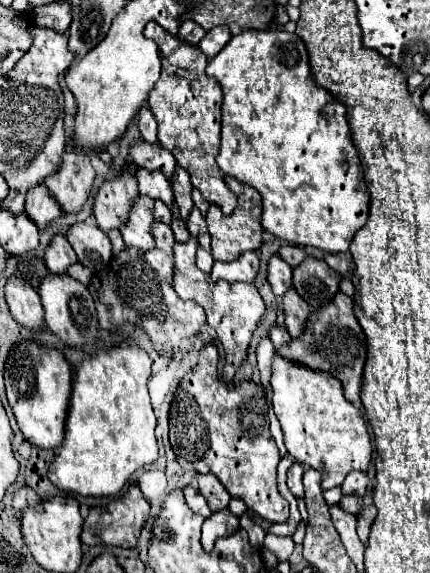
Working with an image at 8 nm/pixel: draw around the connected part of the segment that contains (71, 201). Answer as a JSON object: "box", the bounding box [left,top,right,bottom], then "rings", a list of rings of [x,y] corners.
{"box":[45,141,95,213],"rings":[[[67,141],[67,151],[59,173],[45,179],[45,187],[51,197],[61,205],[65,213],[79,213],[89,199],[95,179],[95,169],[89,163],[89,157],[79,157]]]}

